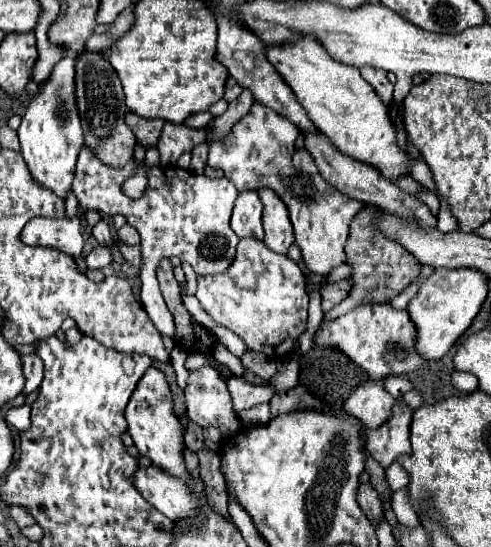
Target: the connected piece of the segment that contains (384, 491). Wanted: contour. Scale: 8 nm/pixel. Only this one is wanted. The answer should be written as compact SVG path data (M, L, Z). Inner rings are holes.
M367 455L365 471L369 471L369 473L371 473L371 485L379 491L381 499L383 499L385 495L389 495L389 493L391 493L391 491L389 491L387 481L385 481L385 471L383 471L383 467L381 467L373 457L369 457L369 455Z

